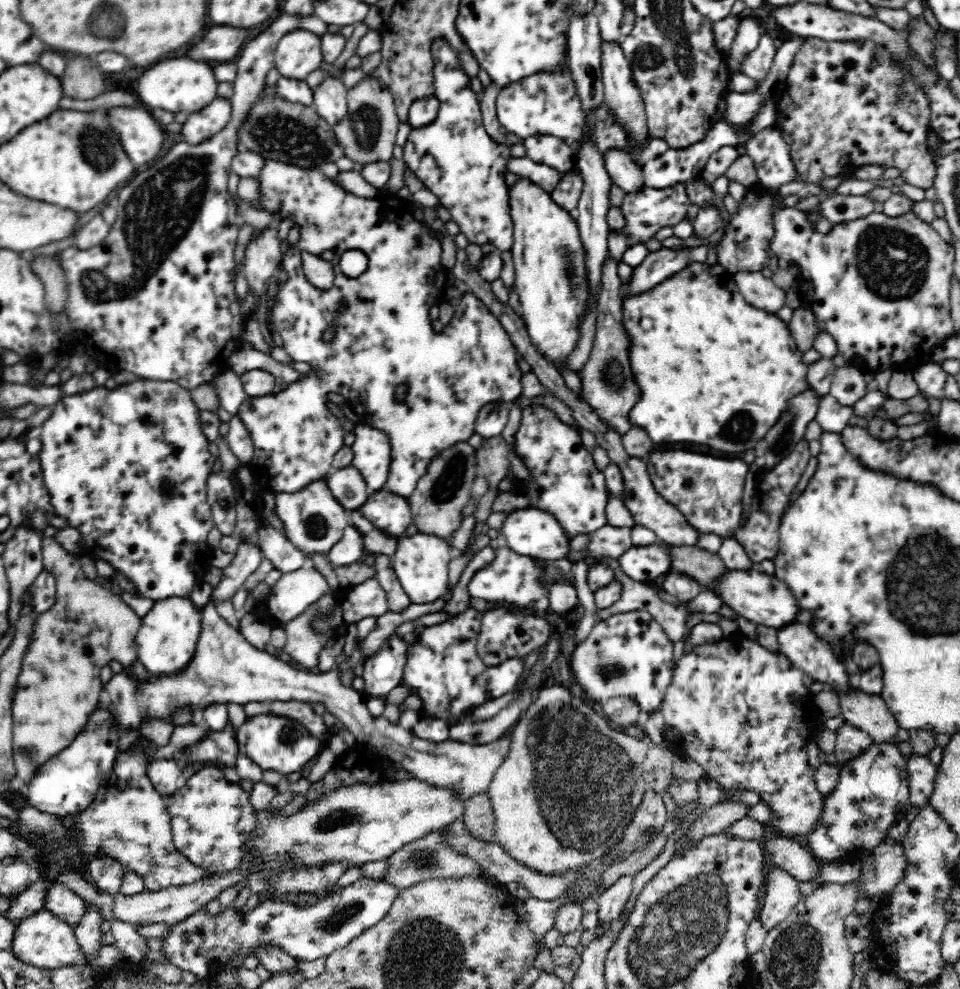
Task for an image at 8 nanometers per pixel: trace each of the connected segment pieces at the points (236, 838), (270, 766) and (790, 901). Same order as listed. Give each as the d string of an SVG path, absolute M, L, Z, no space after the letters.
M204 766L192 774L184 788L165 798L171 816L172 842L176 849L208 873L238 868L244 854L248 832L254 830L255 812L250 794L238 783L226 780L220 767Z
M260 714L248 717L235 737L239 750L262 770L278 770L284 774L302 770L323 749L323 744L318 744L318 740L312 738L310 731L300 721L280 715Z
M774 865L769 867L765 880L766 894L758 920L768 934L790 916L800 902L802 891L799 882L792 875Z

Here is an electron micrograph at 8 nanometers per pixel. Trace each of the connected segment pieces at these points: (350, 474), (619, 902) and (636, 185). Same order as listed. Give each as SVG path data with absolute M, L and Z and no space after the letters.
M352 464L346 468L335 469L325 480L332 496L336 497L345 509L356 511L366 502L370 494L360 471Z
M621 876L610 888L603 890L594 900L598 903L598 926L612 923L622 912L626 902L630 900L632 880Z
M610 149L603 158L605 168L612 181L620 187L624 193L638 194L645 186L643 167L638 165L632 156L620 149Z

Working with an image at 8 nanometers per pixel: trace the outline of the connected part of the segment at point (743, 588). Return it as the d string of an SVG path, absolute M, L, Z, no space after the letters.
M757 568L745 571L730 571L719 580L717 596L736 610L737 614L770 628L779 628L796 623L800 611L797 598L787 584L773 575L762 573Z

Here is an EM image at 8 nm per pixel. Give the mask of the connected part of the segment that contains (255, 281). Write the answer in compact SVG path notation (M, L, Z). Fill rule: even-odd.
M279 223L256 230L254 238L245 249L244 274L249 288L255 294L264 292L264 282L276 272L282 252L280 251Z

